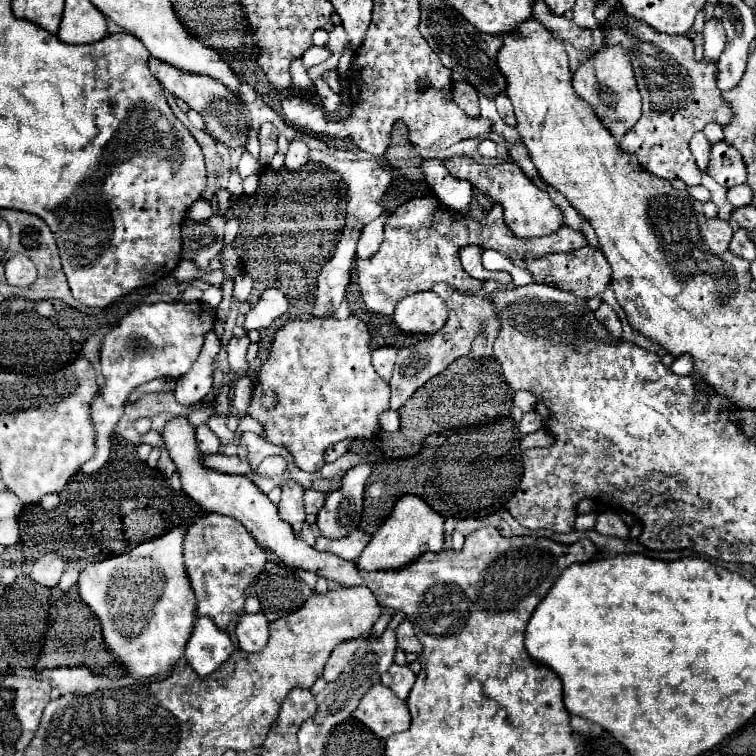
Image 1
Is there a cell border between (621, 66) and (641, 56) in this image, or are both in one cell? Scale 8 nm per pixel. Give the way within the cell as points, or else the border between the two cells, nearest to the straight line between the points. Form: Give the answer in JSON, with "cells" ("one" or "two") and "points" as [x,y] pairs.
{"cells":"two","points":[[603,47],[622,45],[628,50],[641,94],[642,111],[640,119],[636,122],[635,126],[628,130],[628,133],[621,141]]}

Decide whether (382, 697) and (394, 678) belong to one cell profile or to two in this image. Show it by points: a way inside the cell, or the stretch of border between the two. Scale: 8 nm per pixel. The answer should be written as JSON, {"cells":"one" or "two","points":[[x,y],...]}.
{"cells":"two","points":[[381,683],[384,686],[387,686],[394,694],[396,694],[396,696],[398,696],[398,698],[401,698],[402,700],[406,701]]}

